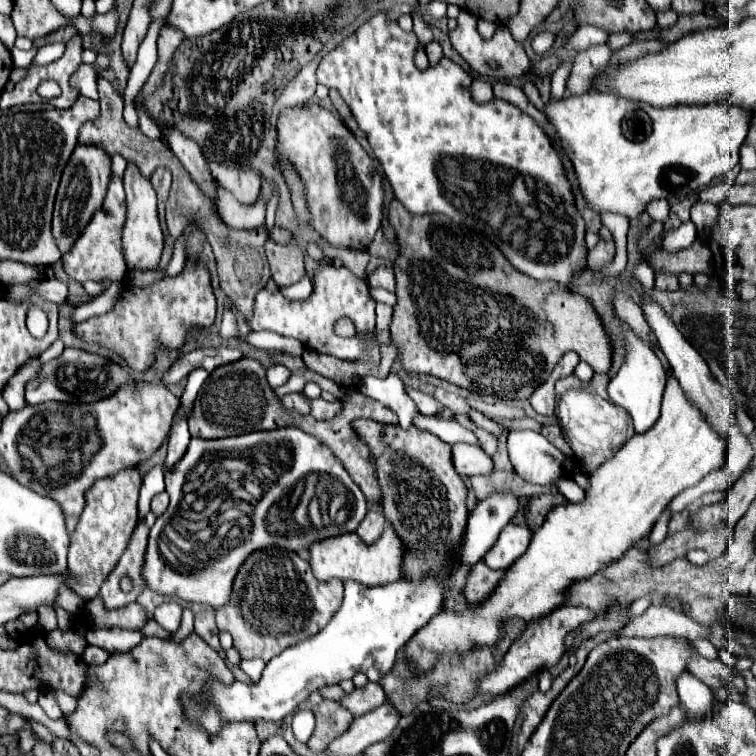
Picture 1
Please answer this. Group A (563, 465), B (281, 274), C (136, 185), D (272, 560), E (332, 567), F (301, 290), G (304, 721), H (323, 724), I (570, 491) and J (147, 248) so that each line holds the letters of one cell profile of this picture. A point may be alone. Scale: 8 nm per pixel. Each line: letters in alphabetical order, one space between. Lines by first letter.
A
B
C J
D
E
F
G
H
I

